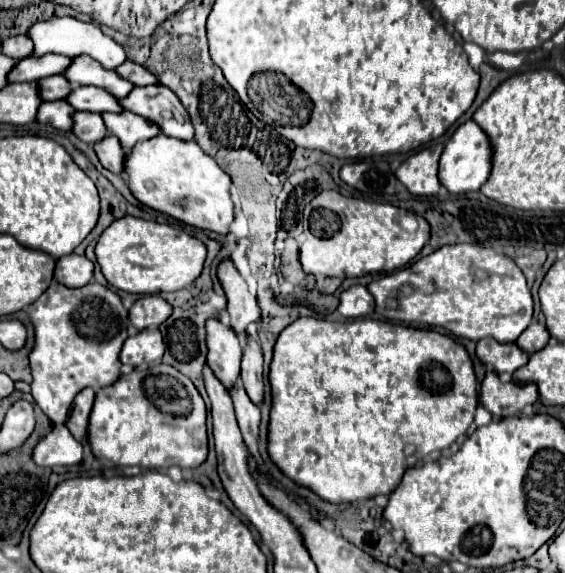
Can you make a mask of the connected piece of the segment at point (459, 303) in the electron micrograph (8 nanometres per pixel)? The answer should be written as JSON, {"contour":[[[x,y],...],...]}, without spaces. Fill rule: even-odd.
{"contour":[[[466,243],[444,245],[416,263],[372,281],[368,291],[376,301],[374,311],[390,321],[442,327],[472,341],[492,337],[498,343],[514,343],[530,325],[534,307],[526,279],[510,257]]]}

